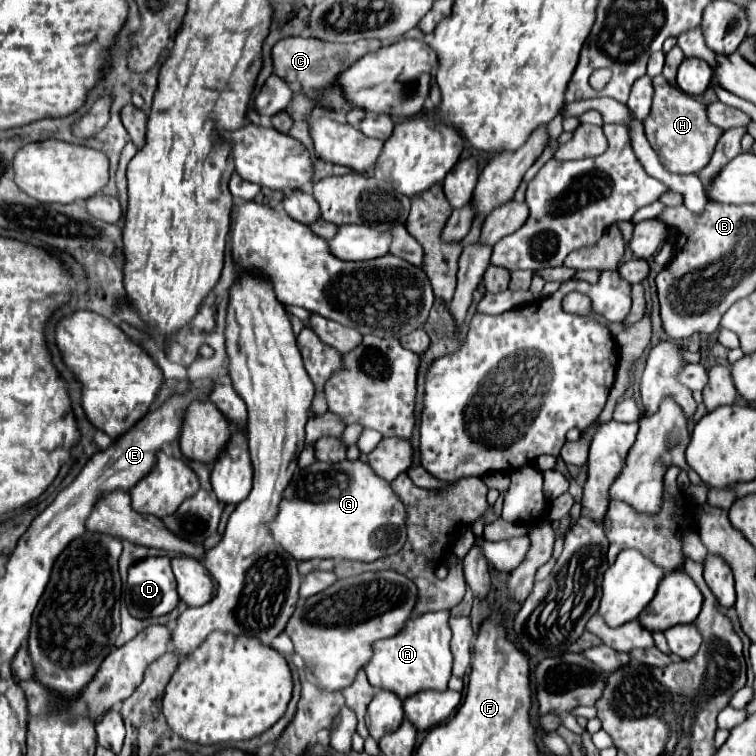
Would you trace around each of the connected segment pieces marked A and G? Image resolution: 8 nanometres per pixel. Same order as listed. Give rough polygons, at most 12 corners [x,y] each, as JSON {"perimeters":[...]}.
{"perimeters":[[[449,611],[413,617],[373,645],[375,689],[447,689]],[[361,459],[297,469],[273,539],[297,561],[375,561],[405,505]]]}

